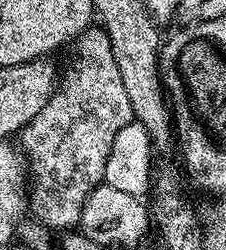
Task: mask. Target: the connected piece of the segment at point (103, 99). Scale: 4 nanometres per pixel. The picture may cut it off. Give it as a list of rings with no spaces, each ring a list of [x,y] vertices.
[[[92,27],[83,34],[82,42],[84,41],[84,49],[88,53],[92,53],[92,65],[84,65],[72,78],[68,81],[68,86],[61,88],[59,91],[52,94],[52,98],[44,104],[42,109],[38,111],[35,118],[29,121],[22,130],[22,138],[24,137],[24,145],[28,148],[28,153],[32,156],[32,165],[36,168],[36,173],[40,176],[40,194],[36,197],[36,213],[49,225],[52,229],[60,229],[59,231],[68,231],[80,224],[80,212],[82,211],[82,202],[87,199],[89,191],[95,185],[101,184],[104,180],[104,167],[110,147],[114,143],[114,135],[122,127],[126,127],[128,122],[133,120],[132,104],[126,95],[126,87],[120,78],[120,72],[116,66],[116,61],[112,58],[112,44],[108,42],[108,34],[101,31],[99,28]]]

